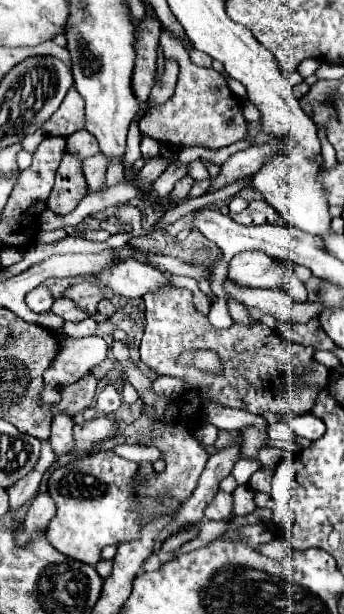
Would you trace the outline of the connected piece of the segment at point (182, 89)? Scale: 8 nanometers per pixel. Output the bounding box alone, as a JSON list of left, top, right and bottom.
[140,26,246,148]

